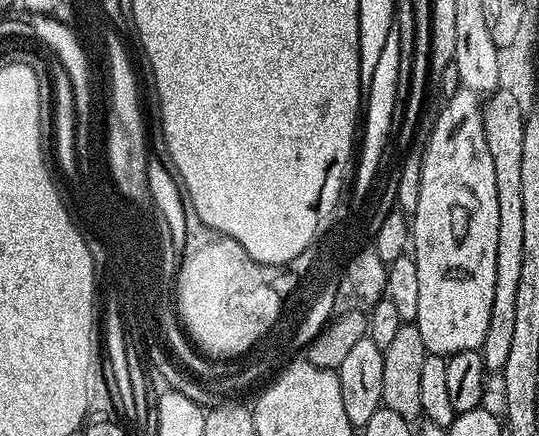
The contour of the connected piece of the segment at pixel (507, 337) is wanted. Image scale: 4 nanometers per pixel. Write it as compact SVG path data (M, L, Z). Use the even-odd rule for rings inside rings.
M499 89L491 92L483 104L486 146L494 163L494 189L498 189L498 257L494 277L494 305L490 305L490 325L486 325L486 337L482 354L485 372L503 372L506 357L514 333L514 300L518 293L518 277L522 270L522 137L520 110L513 98Z

